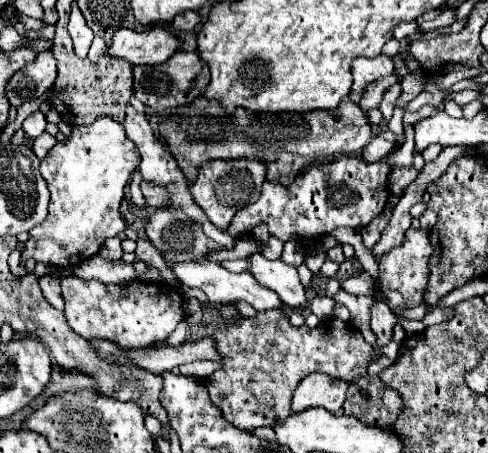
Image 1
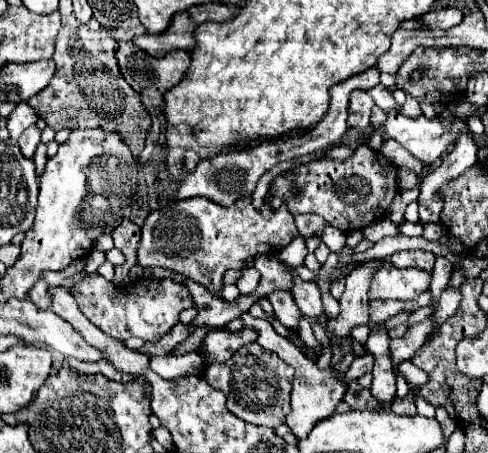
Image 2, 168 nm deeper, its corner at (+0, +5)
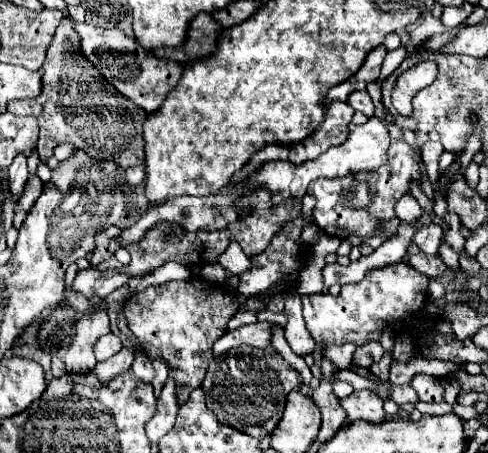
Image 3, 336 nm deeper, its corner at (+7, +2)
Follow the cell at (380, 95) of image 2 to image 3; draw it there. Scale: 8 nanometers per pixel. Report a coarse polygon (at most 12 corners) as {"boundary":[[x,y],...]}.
{"boundary":[[354,91],[348,103],[366,117],[374,115],[368,91]]}

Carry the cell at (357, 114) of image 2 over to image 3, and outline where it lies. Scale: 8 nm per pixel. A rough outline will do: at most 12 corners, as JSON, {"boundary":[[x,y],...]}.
{"boundary":[[332,101],[322,125],[304,141],[322,153],[348,137],[354,109]]}

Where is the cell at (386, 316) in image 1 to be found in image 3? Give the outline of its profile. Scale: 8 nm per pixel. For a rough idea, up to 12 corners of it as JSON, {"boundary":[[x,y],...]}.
{"boundary":[[374,391],[342,399],[348,419],[384,421],[384,401]]}

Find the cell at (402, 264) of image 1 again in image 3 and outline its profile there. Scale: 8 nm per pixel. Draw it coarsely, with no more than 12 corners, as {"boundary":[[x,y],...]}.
{"boundary":[[438,255],[408,257],[408,265],[420,273],[440,277],[448,269]]}

